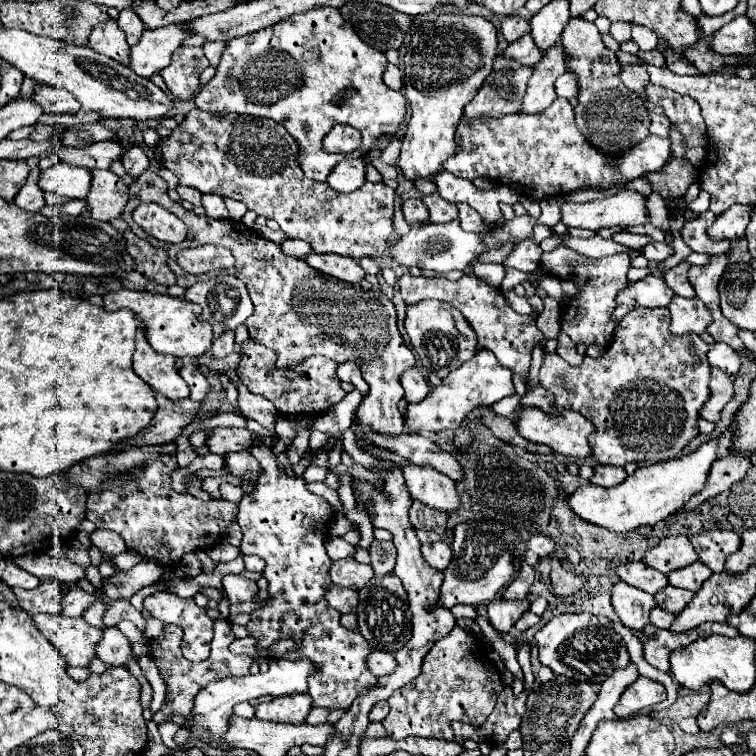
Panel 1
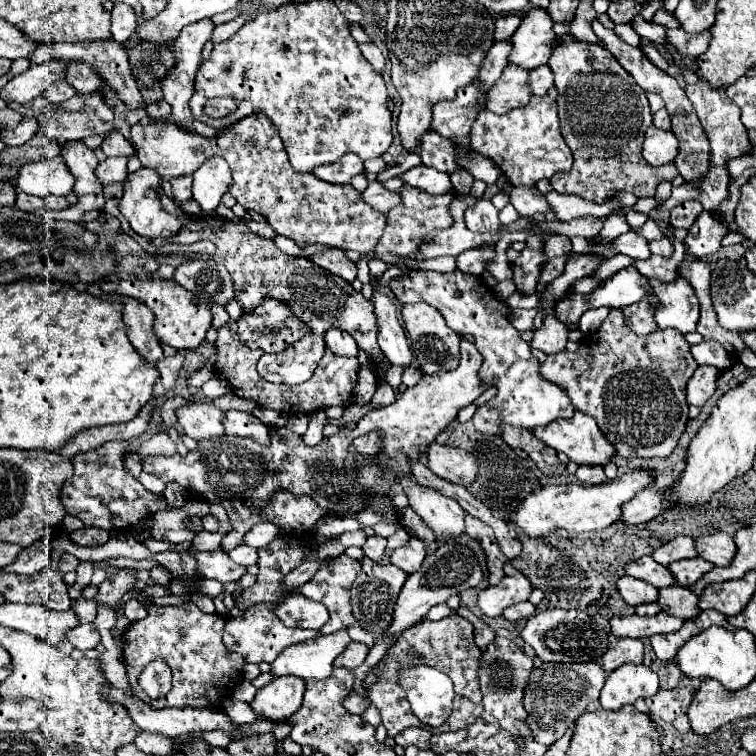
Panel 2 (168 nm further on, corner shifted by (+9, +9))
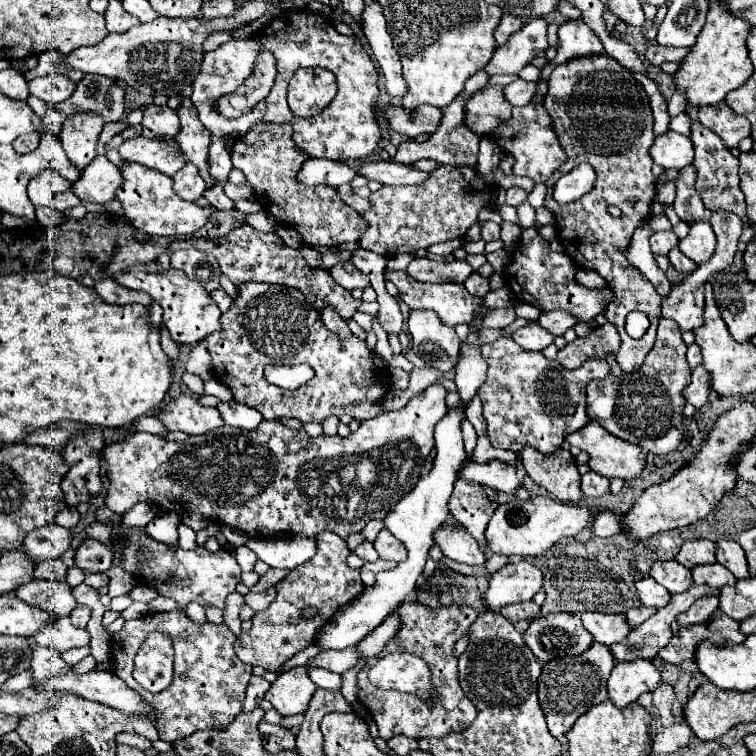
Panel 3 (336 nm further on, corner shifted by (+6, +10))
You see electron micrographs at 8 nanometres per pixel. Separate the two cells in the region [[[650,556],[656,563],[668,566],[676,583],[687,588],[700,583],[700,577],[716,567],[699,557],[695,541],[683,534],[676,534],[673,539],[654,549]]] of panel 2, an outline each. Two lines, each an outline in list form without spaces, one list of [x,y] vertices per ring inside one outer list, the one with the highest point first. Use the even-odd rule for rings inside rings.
[[[676,534],[673,539],[667,540],[667,543],[654,549],[650,556],[656,563],[669,566],[672,561],[698,557],[698,553],[691,536]]]
[[[699,556],[692,559],[672,561],[668,566],[673,577],[676,579],[676,583],[687,588],[700,583],[700,577],[711,571],[713,567],[716,566]]]

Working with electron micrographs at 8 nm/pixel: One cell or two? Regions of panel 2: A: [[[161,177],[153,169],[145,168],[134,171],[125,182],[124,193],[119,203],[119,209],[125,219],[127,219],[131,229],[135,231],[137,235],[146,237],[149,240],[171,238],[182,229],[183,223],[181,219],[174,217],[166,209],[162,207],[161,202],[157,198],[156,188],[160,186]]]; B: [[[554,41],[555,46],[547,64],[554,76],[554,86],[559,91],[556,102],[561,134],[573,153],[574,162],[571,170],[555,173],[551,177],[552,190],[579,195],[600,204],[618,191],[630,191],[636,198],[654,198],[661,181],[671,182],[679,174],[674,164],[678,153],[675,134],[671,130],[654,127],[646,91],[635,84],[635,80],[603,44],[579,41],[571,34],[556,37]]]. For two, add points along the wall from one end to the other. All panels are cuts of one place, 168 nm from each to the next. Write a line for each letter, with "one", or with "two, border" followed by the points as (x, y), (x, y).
A: one
B: two, border (651, 123), (644, 132), (641, 143), (643, 158), (653, 166), (673, 162)

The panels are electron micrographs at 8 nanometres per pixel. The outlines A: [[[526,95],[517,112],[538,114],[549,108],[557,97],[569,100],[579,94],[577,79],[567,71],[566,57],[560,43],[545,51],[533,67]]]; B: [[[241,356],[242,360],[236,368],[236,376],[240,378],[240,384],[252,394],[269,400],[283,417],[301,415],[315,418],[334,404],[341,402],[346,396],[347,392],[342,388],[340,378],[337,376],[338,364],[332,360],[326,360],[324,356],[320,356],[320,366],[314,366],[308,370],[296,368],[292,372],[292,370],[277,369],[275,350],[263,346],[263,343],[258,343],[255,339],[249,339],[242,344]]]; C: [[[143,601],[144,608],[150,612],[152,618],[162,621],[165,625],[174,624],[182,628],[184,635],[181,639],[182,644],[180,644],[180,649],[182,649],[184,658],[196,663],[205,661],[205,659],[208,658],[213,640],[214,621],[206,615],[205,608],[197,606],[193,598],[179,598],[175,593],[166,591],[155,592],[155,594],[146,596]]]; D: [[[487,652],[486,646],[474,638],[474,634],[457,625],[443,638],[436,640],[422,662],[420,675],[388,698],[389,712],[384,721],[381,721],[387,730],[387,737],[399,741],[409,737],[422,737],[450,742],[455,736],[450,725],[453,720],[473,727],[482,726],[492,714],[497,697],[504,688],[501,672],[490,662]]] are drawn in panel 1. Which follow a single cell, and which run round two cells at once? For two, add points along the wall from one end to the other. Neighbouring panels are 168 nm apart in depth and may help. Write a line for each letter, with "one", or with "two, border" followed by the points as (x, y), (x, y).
A: two, border (567, 71), (562, 73), (552, 83), (557, 96)
B: one
C: one
D: one

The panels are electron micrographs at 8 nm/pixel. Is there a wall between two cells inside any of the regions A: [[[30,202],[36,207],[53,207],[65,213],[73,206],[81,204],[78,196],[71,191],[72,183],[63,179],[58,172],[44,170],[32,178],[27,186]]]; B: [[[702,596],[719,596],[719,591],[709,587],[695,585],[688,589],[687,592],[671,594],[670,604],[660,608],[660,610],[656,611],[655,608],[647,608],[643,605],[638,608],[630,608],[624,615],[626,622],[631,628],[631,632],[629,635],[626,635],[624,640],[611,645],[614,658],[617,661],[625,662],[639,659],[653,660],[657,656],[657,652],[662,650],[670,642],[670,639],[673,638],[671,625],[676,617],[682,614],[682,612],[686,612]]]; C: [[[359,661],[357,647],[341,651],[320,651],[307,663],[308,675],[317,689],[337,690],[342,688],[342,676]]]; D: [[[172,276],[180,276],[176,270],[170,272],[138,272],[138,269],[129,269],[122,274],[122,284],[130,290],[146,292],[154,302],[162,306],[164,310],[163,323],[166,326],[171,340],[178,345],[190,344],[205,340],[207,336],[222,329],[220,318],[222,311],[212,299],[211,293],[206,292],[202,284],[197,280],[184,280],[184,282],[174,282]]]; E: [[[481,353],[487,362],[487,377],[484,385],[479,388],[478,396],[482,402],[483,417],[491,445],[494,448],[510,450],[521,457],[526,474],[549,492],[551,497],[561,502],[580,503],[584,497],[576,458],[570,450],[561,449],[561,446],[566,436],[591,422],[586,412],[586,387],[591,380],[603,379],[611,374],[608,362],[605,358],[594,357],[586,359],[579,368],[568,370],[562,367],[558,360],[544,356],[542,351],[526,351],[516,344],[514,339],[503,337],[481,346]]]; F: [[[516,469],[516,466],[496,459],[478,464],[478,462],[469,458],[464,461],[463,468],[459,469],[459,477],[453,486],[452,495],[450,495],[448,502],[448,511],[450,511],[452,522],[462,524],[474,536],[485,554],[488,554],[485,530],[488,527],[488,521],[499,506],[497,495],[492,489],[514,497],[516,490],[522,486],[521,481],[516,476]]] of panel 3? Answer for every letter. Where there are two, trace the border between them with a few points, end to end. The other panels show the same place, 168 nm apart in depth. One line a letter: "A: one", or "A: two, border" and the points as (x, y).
A: two, border (70, 191), (58, 192), (50, 201), (51, 206)
B: two, border (656, 613), (643, 622), (631, 629)
C: two, border (308, 667), (311, 665), (321, 667), (340, 675)
D: one
E: two, border (561, 449), (557, 449), (553, 453), (543, 454), (527, 446), (520, 453), (521, 456)
F: two, border (459, 477), (461, 476), (471, 482), (480, 483), (491, 489)

